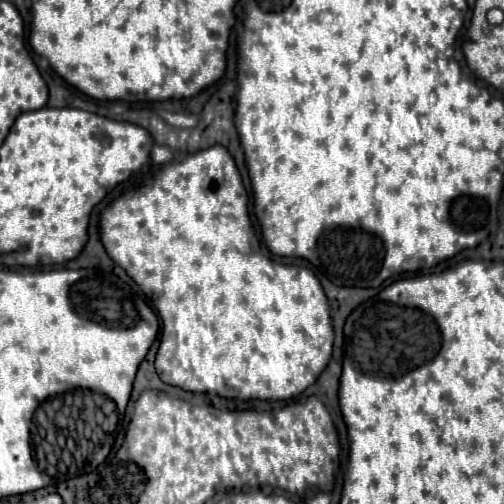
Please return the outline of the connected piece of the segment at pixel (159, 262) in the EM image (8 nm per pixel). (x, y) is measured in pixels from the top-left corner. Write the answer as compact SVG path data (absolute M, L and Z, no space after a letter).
M214 145L206 151L188 155L180 163L164 165L164 169L158 175L150 177L138 191L130 191L128 195L118 197L102 213L100 231L102 231L102 243L108 249L108 255L136 281L136 285L140 285L140 289L146 293L146 297L150 297L150 301L154 303L162 319L162 339L160 339L160 349L156 355L156 371L164 383L180 387L184 391L192 391L192 393L216 393L224 399L286 401L300 395L306 387L316 383L320 373L326 369L332 357L332 347L334 347L334 329L332 329L326 293L310 269L284 265L262 255L260 251L252 251L252 241L250 241L252 223L248 217L248 193L242 185L242 177L234 165L234 159L222 145Z

